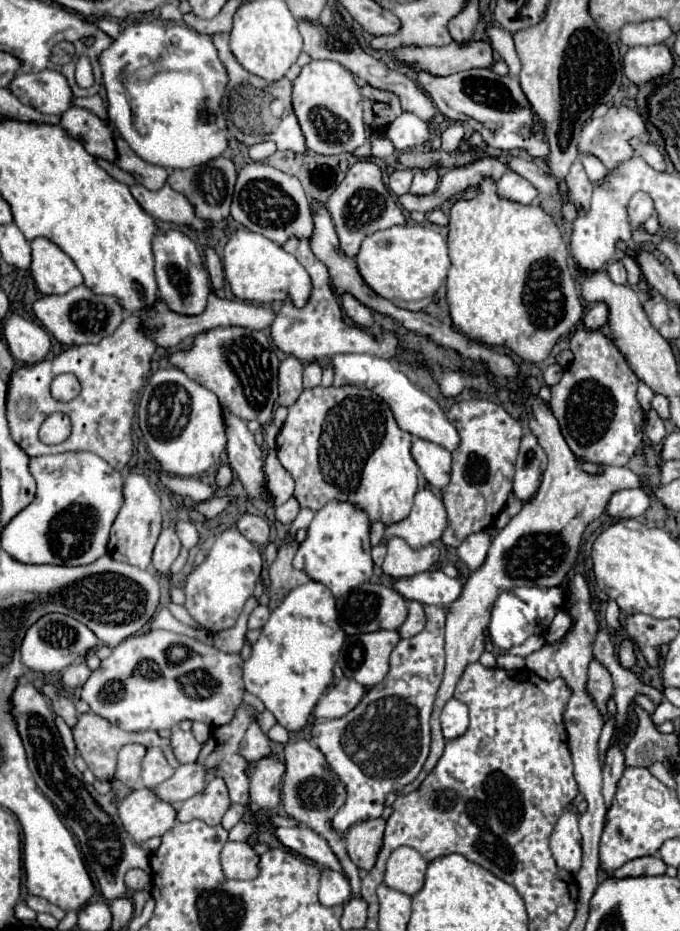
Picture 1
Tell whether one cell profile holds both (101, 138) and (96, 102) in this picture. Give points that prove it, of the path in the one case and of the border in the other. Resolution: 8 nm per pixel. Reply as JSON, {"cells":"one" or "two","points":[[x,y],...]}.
{"cells":"two","points":[[72,105],[75,105],[76,107],[81,107],[82,109],[87,109],[88,111],[94,113],[94,115],[97,115],[102,121],[109,123]]}

